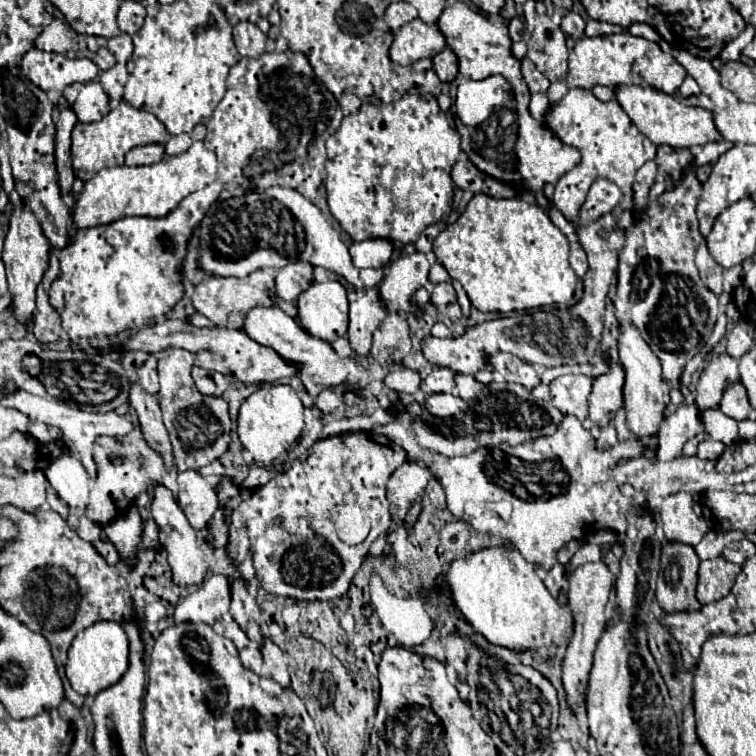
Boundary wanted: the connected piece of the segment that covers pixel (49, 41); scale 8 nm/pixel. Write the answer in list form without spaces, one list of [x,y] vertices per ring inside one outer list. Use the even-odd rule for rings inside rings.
[[[53,18],[51,24],[45,26],[43,32],[39,34],[35,46],[37,46],[37,48],[47,48],[47,50],[51,50],[51,52],[61,52],[61,54],[65,54],[65,52],[69,50],[69,46],[71,46],[71,38],[69,38],[65,26],[63,26],[57,18]]]

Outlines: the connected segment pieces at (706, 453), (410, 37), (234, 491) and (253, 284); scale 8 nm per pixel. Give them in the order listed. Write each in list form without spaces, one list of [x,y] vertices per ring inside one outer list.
[[[705,440],[699,444],[699,450],[697,450],[697,456],[699,458],[717,458],[721,452],[723,452],[723,444],[717,442],[717,440]]]
[[[419,18],[405,22],[397,34],[393,34],[393,44],[389,56],[399,66],[409,66],[419,58],[431,58],[445,46],[445,36],[431,24]]]
[[[223,476],[218,482],[216,493],[219,502],[225,505],[230,498],[240,493],[240,489],[231,480]]]
[[[261,268],[249,274],[247,278],[215,278],[207,276],[199,286],[195,286],[191,294],[191,304],[197,312],[207,316],[213,326],[217,328],[233,328],[241,330],[243,320],[247,312],[255,306],[271,306],[275,300],[275,288],[273,288],[273,278],[277,276],[281,268]]]

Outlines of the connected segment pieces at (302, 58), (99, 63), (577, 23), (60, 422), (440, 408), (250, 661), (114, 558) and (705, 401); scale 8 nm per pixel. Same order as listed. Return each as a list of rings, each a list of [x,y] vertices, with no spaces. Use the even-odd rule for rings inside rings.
[[[285,50],[285,52],[263,52],[259,58],[241,58],[235,66],[231,66],[231,70],[227,74],[227,94],[215,106],[213,116],[211,116],[209,124],[207,124],[207,146],[219,158],[219,180],[223,184],[231,184],[231,186],[257,186],[261,190],[267,190],[267,186],[275,186],[275,184],[279,184],[279,186],[291,186],[293,190],[299,190],[305,198],[315,200],[317,186],[325,178],[325,170],[323,170],[323,162],[325,162],[325,140],[339,128],[341,120],[343,120],[343,114],[341,114],[339,106],[337,106],[335,96],[313,74],[313,68],[309,64],[309,58],[303,52],[293,52],[293,50]]]
[[[99,48],[95,52],[95,56],[93,56],[93,62],[95,62],[95,66],[99,70],[107,70],[107,68],[111,68],[115,64],[115,58],[113,58],[113,54],[107,48]]]
[[[565,12],[561,16],[561,30],[571,38],[579,38],[583,34],[583,18],[577,12]]]
[[[25,390],[19,392],[11,392],[1,396],[3,406],[11,406],[23,414],[27,414],[29,420],[39,420],[51,428],[57,428],[63,438],[71,444],[71,448],[77,452],[81,464],[85,466],[85,470],[95,478],[97,474],[97,466],[95,460],[91,456],[91,446],[95,442],[97,436],[105,434],[105,436],[115,436],[115,438],[123,438],[125,434],[131,432],[133,422],[129,416],[117,416],[115,412],[87,412],[87,410],[79,410],[79,408],[71,408],[71,406],[63,406],[63,402],[51,402],[51,398],[39,398],[33,394],[27,394]]]
[[[431,394],[427,396],[425,406],[435,416],[451,416],[463,408],[463,400],[453,394]]]
[[[251,642],[249,646],[245,646],[243,650],[239,650],[239,662],[255,672],[255,674],[261,674],[263,670],[263,658],[261,658],[261,652],[259,652],[259,646],[255,646],[255,642]]]
[[[99,540],[99,542],[95,542],[93,546],[95,546],[95,550],[99,552],[99,556],[101,556],[105,562],[115,564],[115,562],[119,562],[119,560],[121,560],[119,550],[117,550],[109,540]]]
[[[719,354],[713,356],[703,372],[697,378],[697,394],[695,394],[695,406],[699,410],[705,408],[719,408],[719,400],[723,390],[739,380],[739,372],[737,372],[737,360],[727,356],[727,354]]]

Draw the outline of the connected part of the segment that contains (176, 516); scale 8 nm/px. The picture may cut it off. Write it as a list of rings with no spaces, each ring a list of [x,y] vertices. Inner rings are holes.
[[[157,486],[155,490],[155,498],[151,502],[151,514],[159,526],[159,530],[165,532],[165,552],[167,552],[167,562],[171,568],[171,578],[177,586],[189,588],[189,586],[197,586],[201,584],[205,572],[209,572],[209,562],[205,558],[205,552],[201,550],[201,546],[197,544],[197,532],[187,524],[183,512],[179,510],[179,506],[173,502],[173,496],[169,494],[167,488]]]

